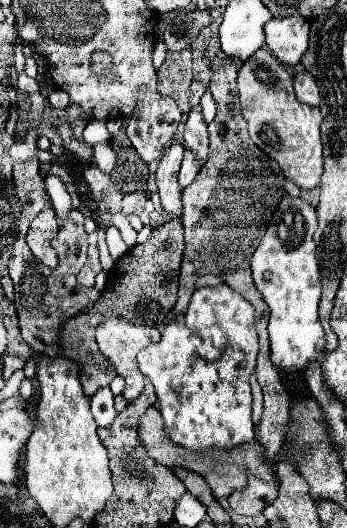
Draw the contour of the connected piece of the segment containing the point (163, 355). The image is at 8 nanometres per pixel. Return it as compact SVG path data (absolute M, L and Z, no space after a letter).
M225 283L217 287L195 289L189 307L165 327L161 341L151 343L137 355L141 373L155 385L161 407L159 411L165 421L165 433L173 443L193 451L205 451L211 447L233 449L235 445L249 443L255 437L251 423L249 377L255 369L257 351L259 341L255 331L253 305L241 293L229 289Z

